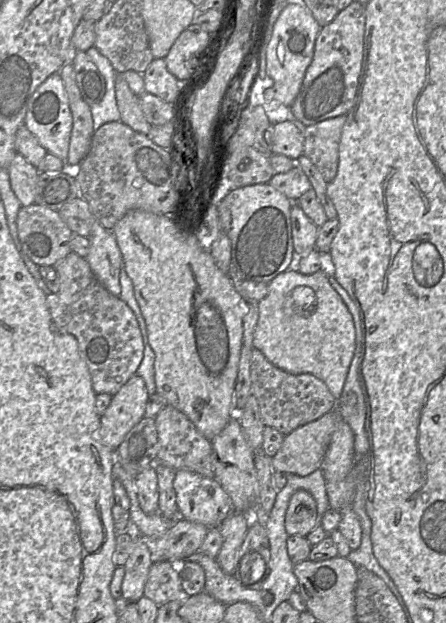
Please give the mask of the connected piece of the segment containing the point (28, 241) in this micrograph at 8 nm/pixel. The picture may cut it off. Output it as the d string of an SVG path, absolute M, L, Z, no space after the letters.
M36 203L21 206L16 224L22 250L38 266L54 266L72 251L73 232L56 211Z

